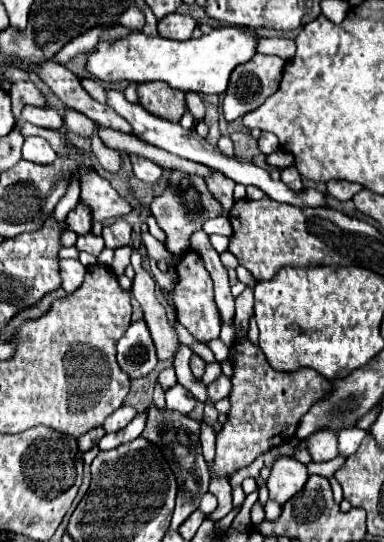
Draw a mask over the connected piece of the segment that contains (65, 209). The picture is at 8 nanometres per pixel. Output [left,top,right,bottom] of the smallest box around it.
[55,179,81,219]

